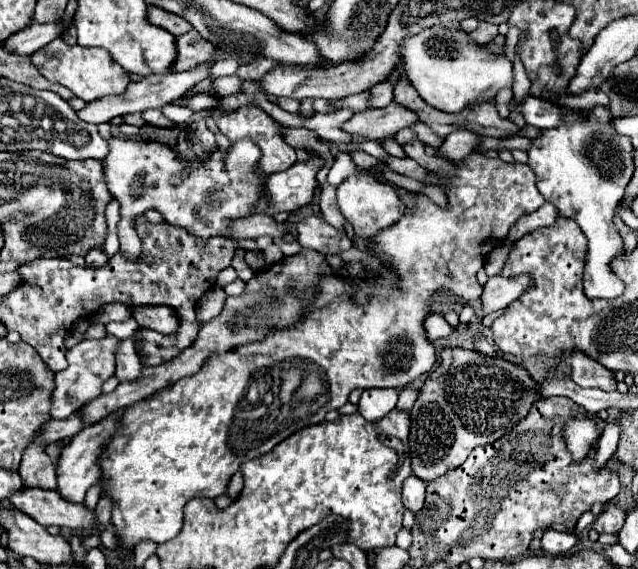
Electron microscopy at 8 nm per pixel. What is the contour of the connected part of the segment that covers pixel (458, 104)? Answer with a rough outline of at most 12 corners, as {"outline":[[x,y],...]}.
{"outline":[[459,22],[399,44],[429,106],[457,112],[513,86],[513,64]]}

